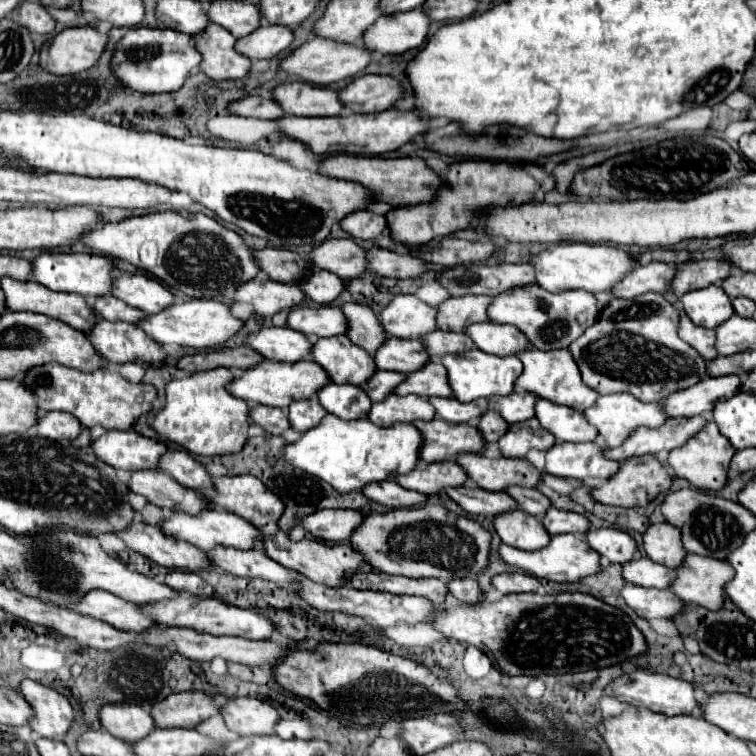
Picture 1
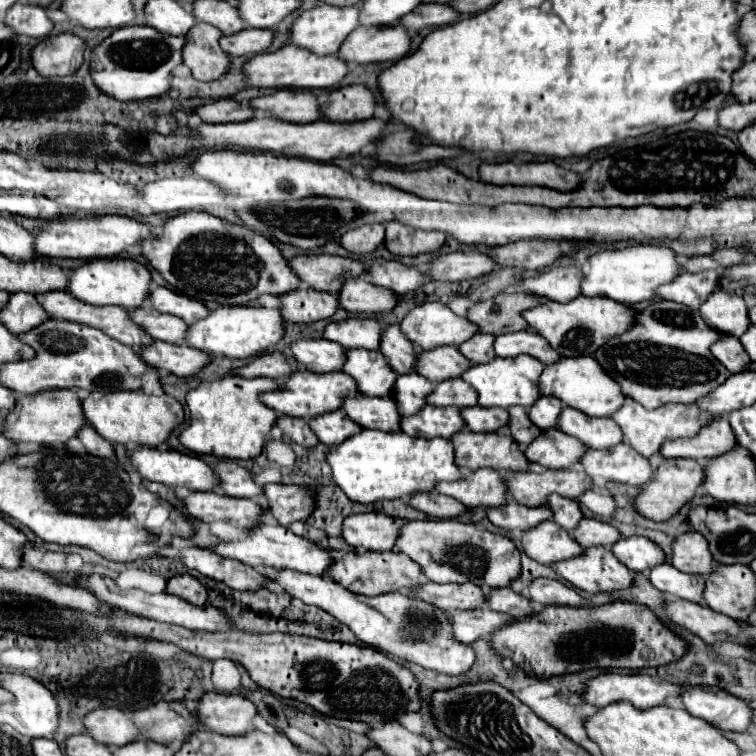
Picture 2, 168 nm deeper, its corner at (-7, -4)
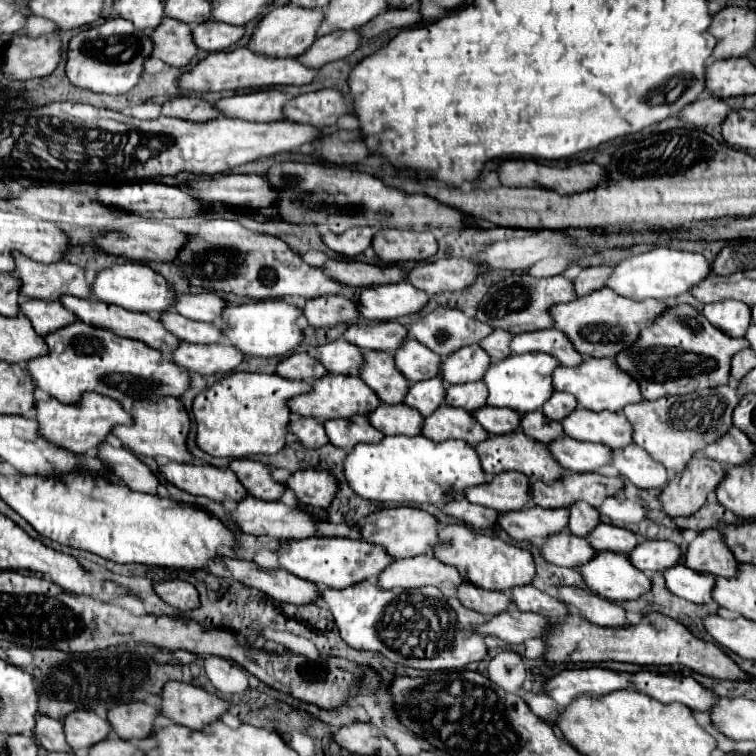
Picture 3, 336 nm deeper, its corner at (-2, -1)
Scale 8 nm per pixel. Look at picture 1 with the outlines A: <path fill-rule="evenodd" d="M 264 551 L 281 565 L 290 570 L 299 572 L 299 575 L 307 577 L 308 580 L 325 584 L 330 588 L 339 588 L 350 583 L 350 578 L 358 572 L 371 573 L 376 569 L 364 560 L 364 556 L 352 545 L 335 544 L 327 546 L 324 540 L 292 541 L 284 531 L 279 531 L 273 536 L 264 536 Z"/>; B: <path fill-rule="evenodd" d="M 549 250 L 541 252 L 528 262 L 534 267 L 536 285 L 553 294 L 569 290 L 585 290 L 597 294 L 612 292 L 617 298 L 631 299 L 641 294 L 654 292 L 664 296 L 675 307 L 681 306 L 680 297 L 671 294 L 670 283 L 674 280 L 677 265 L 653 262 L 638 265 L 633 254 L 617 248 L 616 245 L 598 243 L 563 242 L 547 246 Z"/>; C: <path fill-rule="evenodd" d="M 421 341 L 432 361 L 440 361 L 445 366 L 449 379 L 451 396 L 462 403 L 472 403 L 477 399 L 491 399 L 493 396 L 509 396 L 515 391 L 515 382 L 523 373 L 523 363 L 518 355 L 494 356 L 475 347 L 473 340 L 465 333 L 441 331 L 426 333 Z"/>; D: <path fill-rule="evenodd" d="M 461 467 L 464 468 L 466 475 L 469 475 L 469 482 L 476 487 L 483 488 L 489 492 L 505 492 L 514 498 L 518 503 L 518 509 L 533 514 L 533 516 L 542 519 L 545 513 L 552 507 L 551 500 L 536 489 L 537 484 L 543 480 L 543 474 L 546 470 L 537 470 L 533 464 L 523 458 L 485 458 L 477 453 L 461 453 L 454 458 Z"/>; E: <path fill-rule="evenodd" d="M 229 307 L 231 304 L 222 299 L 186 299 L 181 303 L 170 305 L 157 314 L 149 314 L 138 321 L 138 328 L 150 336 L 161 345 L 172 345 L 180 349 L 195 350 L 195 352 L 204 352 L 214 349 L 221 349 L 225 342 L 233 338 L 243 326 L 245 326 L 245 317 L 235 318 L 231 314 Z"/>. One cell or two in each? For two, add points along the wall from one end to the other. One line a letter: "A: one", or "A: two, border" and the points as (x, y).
A: one
B: two, border (638, 266), (635, 266), (627, 273), (612, 288), (612, 291)
C: two, border (474, 347), (461, 353), (447, 353), (438, 359)
D: two, border (535, 488), (514, 485), (506, 490)
E: one

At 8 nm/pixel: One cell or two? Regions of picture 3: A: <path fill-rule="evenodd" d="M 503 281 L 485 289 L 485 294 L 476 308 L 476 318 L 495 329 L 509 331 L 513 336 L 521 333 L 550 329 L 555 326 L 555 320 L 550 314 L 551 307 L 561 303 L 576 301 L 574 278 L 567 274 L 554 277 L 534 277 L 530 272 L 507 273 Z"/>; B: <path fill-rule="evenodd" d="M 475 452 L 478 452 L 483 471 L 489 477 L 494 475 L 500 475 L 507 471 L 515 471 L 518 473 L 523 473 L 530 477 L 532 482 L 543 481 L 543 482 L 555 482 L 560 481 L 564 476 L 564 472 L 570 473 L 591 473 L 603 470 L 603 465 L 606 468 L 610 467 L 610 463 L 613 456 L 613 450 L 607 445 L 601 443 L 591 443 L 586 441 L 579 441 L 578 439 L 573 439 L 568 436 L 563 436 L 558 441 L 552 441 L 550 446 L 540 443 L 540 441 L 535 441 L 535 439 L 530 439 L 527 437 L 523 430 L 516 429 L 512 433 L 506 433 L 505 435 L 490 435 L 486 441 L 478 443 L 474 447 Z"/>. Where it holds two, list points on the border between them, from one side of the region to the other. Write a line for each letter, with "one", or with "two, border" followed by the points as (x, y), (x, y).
A: one
B: two, border (549, 446), (550, 454), (565, 470)

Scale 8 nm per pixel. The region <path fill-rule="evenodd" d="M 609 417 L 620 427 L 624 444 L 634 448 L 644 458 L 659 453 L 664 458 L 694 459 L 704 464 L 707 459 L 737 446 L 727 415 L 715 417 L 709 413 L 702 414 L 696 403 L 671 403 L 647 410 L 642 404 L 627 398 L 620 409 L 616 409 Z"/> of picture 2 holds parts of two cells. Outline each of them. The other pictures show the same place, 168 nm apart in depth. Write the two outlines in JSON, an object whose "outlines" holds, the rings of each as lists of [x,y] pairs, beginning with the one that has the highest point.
{"outlines":[[[[627,398],[620,409],[609,416],[613,423],[620,427],[624,444],[634,448],[644,458],[650,458],[659,453],[663,440],[682,439],[695,436],[701,425],[706,425],[711,420],[709,413],[701,413],[696,403],[693,404],[664,404],[661,408],[647,410],[642,404]]],[[[727,415],[712,416],[695,436],[663,440],[659,454],[664,458],[686,458],[705,463],[707,459],[737,446]]]]}

